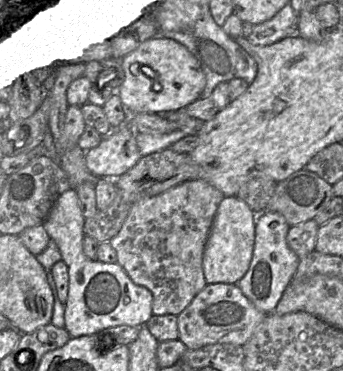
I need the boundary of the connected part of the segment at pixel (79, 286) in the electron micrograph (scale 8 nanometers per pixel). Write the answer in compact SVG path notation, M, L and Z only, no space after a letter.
M75 188L59 195L43 226L53 239L68 267L69 289L65 303L65 329L72 338L99 334L105 329L128 325L144 326L152 314L152 293L135 284L118 263L88 258L83 251L84 221Z

